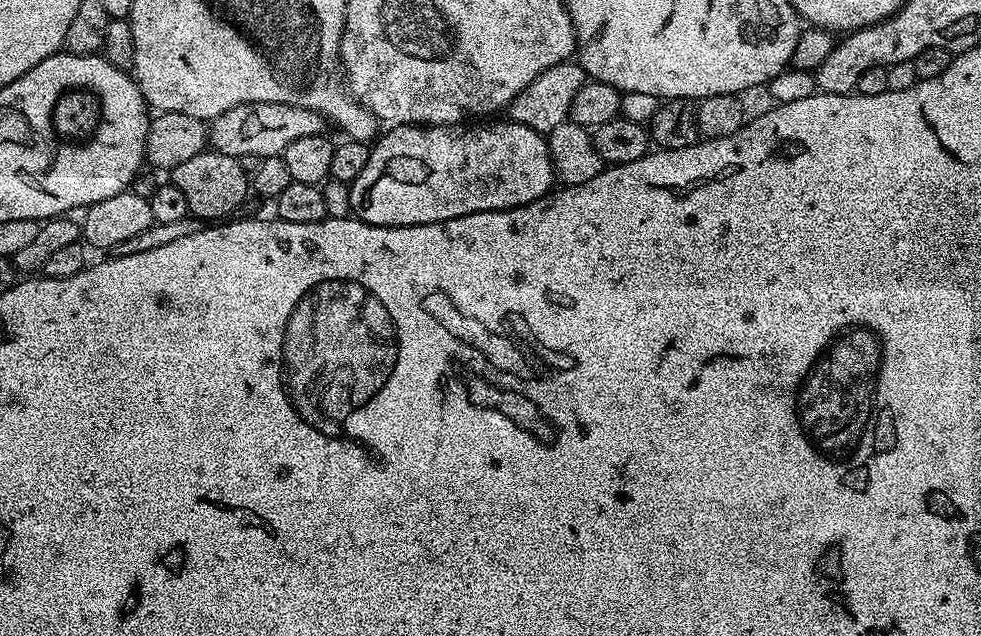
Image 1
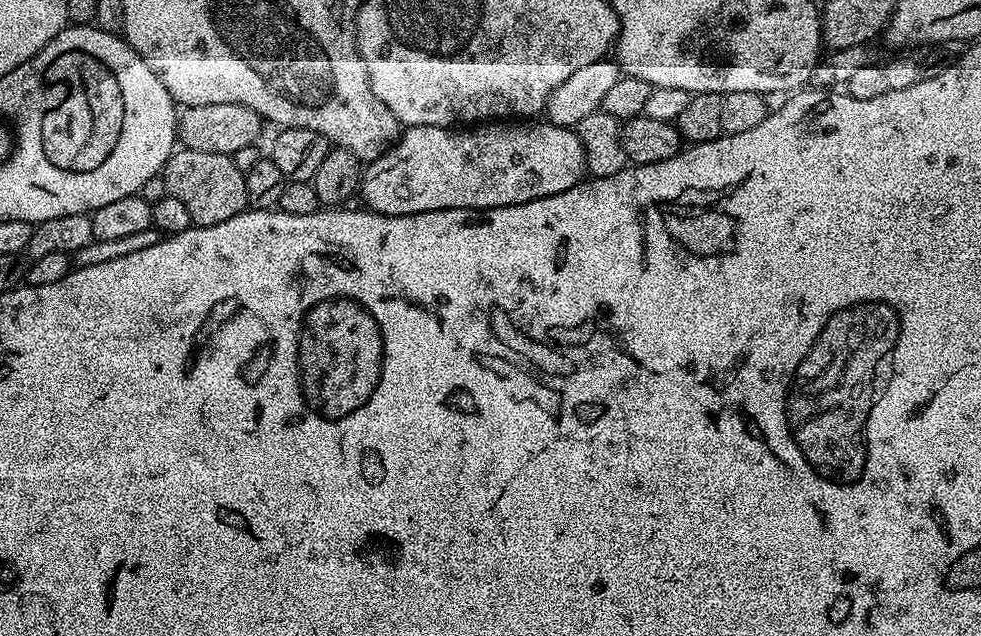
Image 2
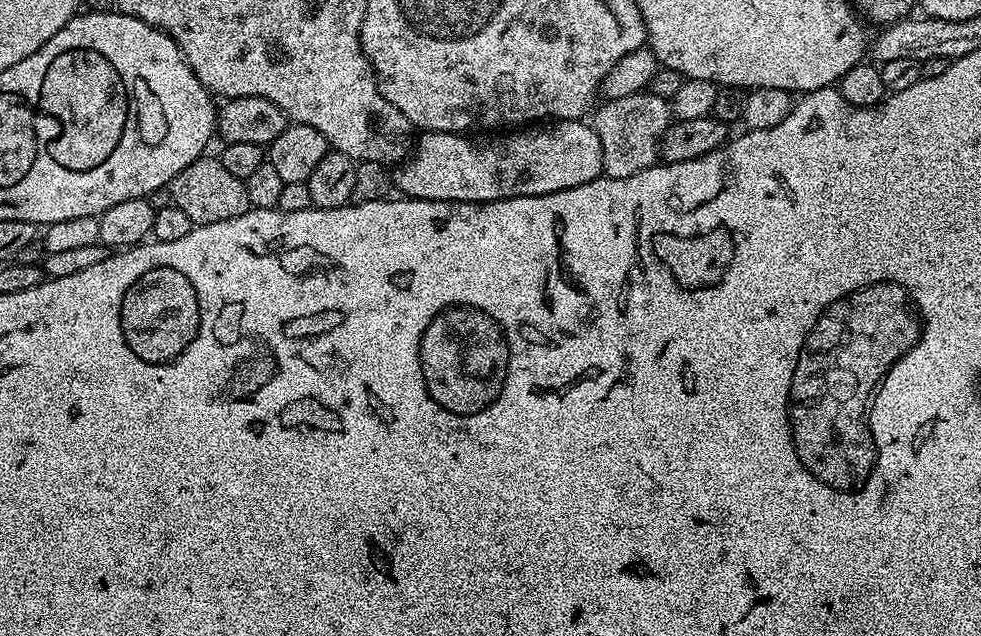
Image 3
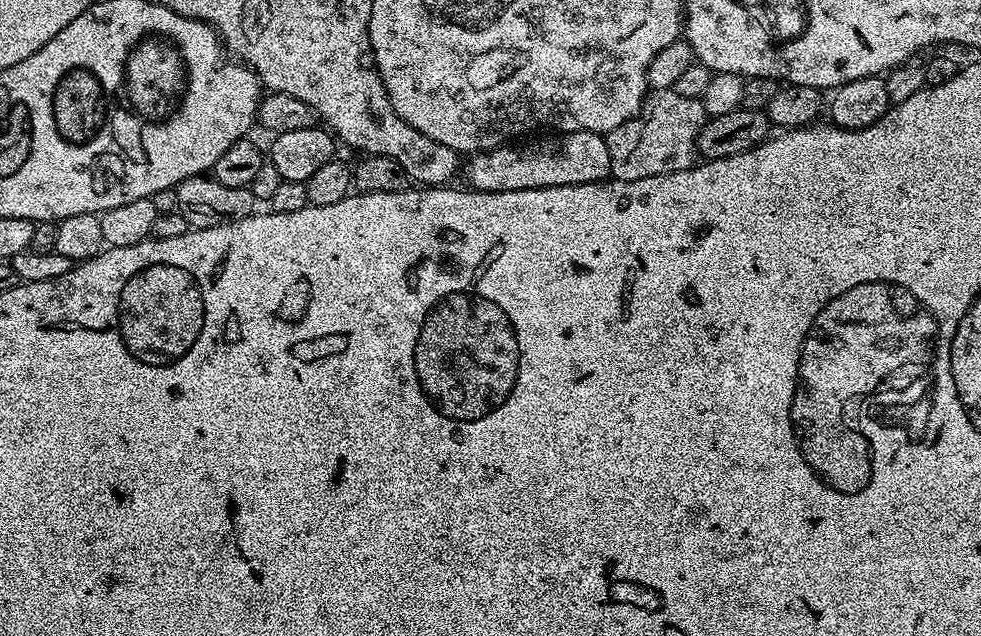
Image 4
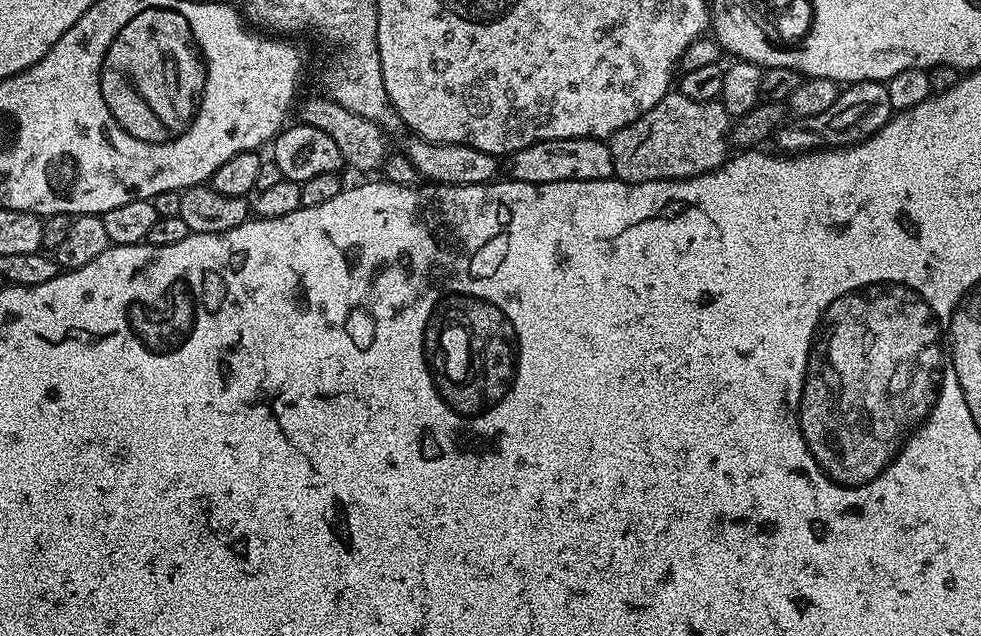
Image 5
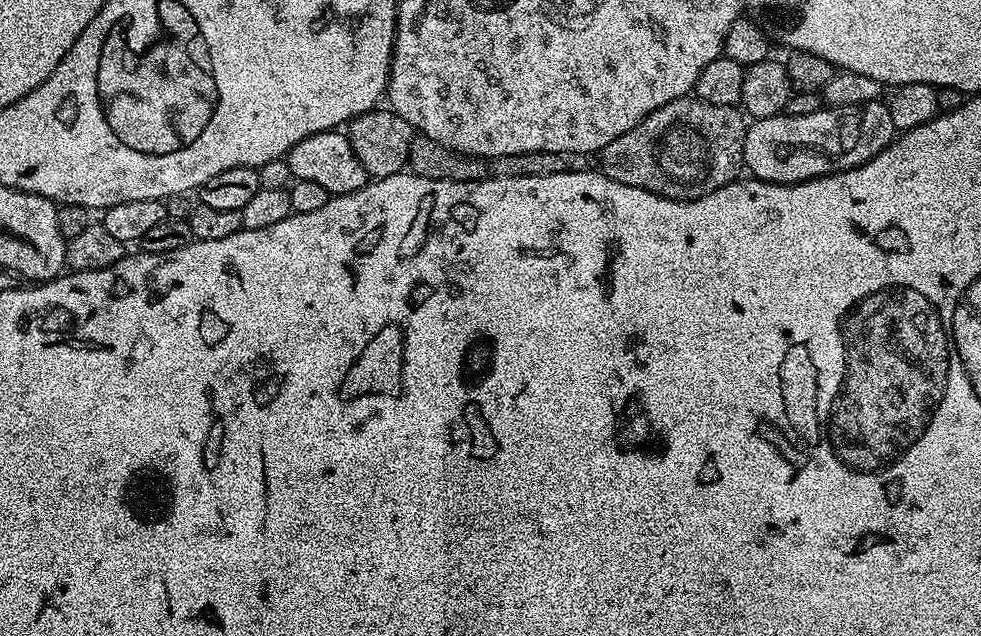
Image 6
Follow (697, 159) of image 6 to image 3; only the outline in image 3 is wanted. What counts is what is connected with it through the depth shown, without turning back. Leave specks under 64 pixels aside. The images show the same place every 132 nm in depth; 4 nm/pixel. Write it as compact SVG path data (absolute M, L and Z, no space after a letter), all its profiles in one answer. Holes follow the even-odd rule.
M645 90L626 98L604 100L595 112L594 127L598 142L602 142L603 175L630 178L630 174L638 174L657 163L660 139L674 120L669 101L658 98L651 90Z

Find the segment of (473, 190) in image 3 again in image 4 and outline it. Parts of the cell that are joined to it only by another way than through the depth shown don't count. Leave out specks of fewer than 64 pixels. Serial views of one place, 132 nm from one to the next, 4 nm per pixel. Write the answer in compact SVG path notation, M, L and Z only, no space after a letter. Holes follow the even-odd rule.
M561 132L541 136L544 136L541 140L528 138L523 142L512 142L507 146L492 148L489 152L469 155L467 187L478 192L505 192L598 184L612 176L608 142L601 133Z

